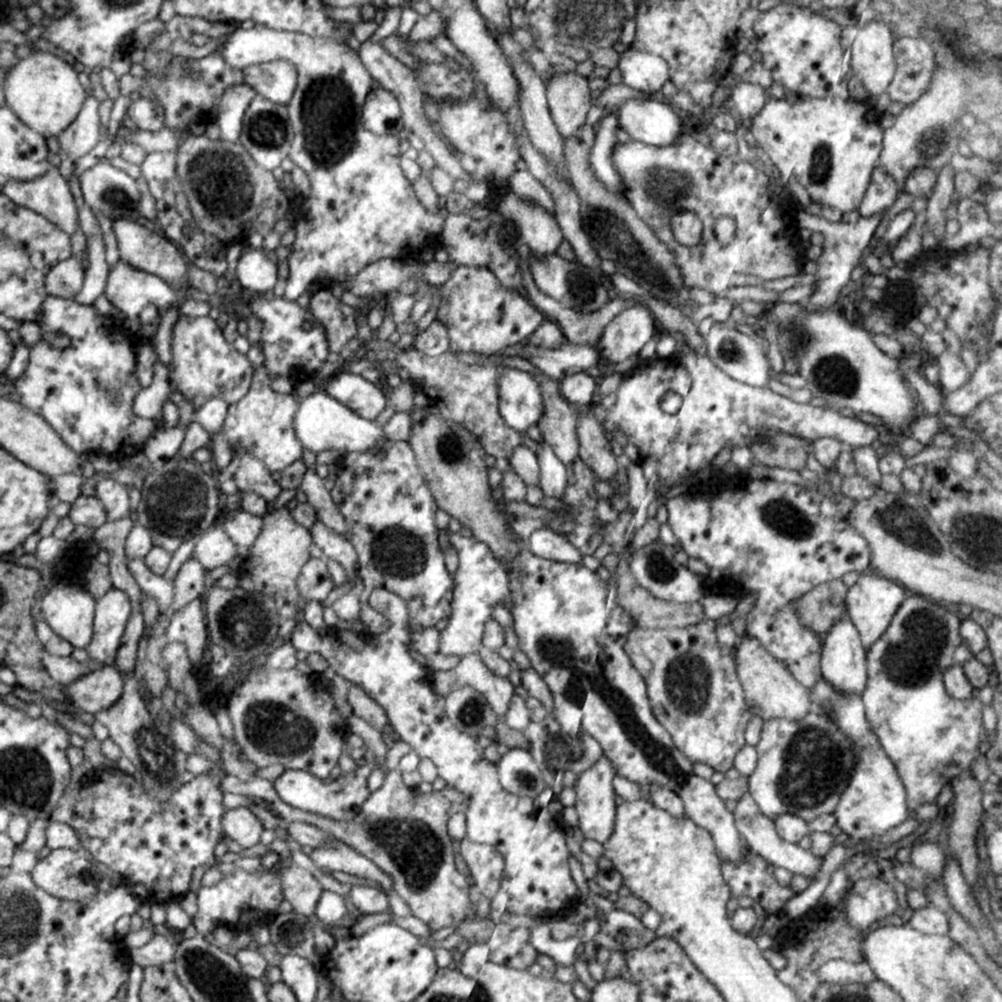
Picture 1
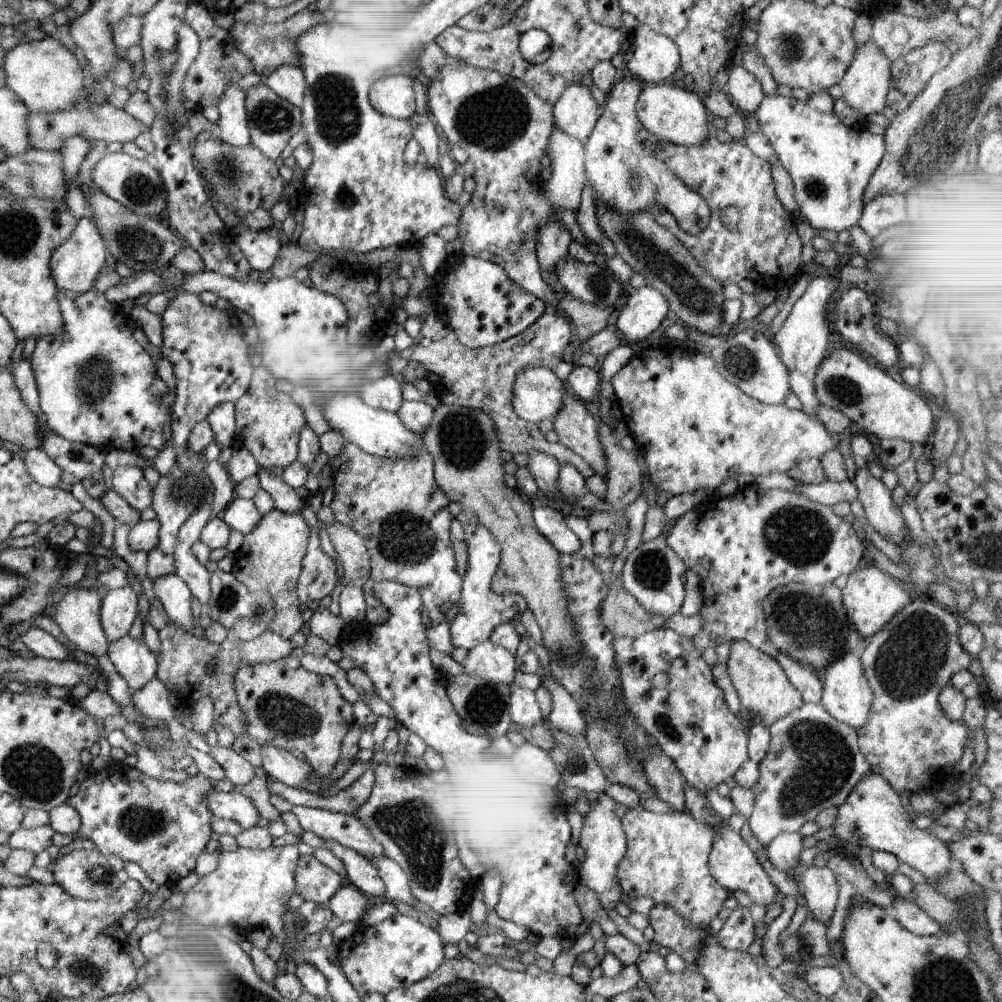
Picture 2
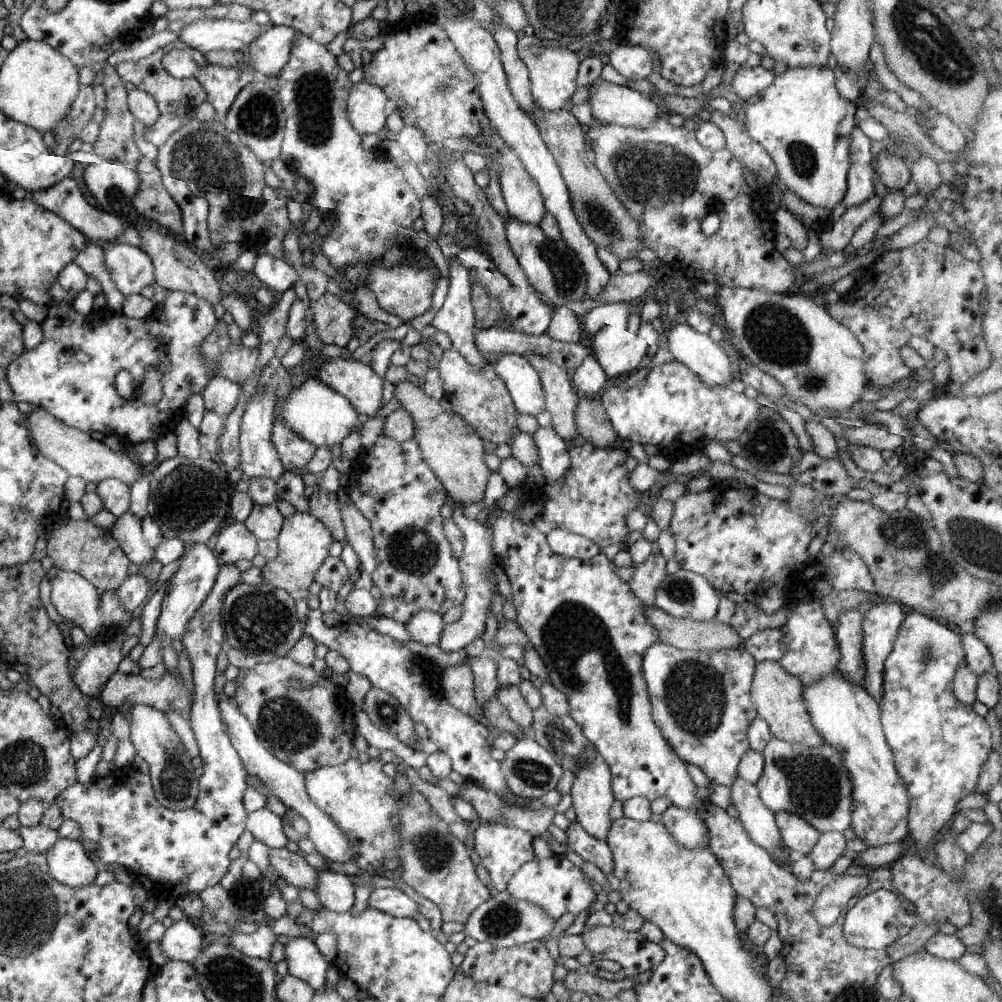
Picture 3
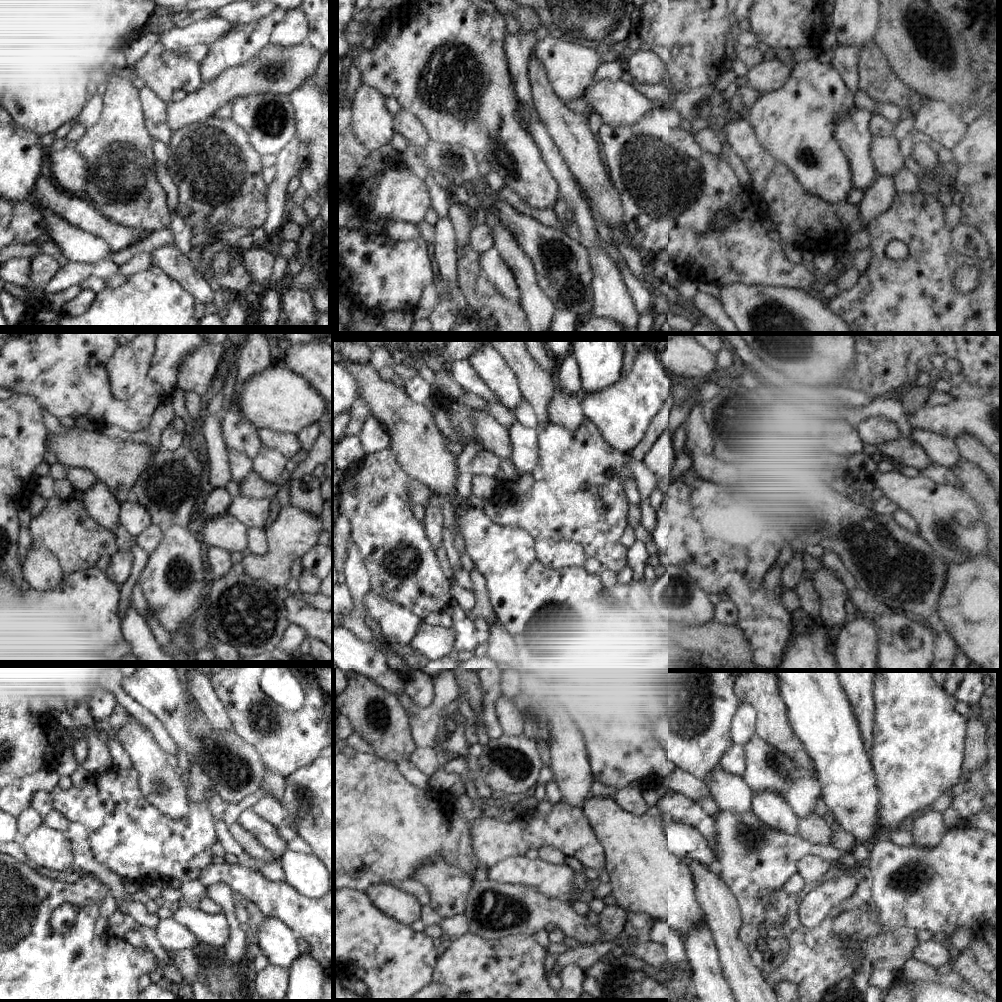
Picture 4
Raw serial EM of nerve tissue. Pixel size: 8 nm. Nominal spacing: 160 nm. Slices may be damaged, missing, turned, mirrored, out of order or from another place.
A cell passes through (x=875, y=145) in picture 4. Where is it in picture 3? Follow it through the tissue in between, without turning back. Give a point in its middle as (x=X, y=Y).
(x=893, y=172)

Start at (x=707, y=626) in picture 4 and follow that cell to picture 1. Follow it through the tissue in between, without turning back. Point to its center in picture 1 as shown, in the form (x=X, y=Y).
(x=649, y=612)

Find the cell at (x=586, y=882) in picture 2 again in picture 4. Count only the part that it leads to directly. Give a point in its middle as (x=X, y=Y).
(x=569, y=761)

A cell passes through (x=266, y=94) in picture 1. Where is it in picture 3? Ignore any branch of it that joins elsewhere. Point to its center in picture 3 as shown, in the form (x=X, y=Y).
(x=269, y=54)

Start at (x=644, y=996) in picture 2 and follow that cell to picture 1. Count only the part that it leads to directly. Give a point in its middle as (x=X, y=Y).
(x=612, y=998)

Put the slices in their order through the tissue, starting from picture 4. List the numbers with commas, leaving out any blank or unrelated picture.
4, 3, 1, 2

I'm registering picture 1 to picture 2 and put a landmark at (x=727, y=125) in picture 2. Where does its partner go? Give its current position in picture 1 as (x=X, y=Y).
(x=723, y=135)

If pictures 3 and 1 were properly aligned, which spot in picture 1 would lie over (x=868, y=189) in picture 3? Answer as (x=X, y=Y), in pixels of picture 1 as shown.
(x=884, y=183)

